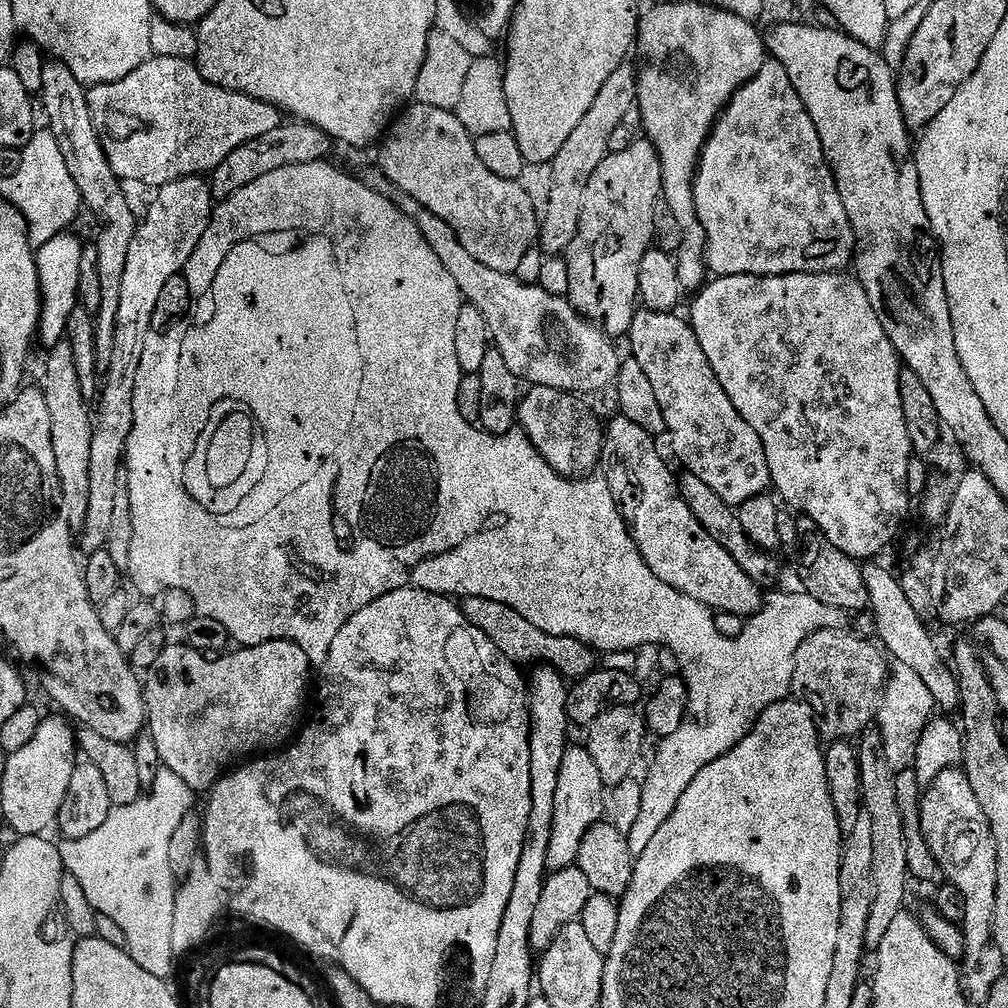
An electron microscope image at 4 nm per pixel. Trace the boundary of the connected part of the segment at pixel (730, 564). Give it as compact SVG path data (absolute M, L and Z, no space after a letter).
M613 416L604 428L604 449L600 455L602 475L616 496L620 513L646 566L650 566L666 586L674 586L683 596L694 598L717 613L729 612L743 618L755 616L762 603L760 585L714 542L698 518L690 514L690 506L680 497L677 473L672 473L660 457L653 436L646 434L642 426L630 422L630 418Z

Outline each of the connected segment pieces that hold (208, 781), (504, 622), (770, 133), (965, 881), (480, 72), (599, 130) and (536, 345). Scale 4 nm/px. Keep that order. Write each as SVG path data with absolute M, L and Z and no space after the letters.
M271 640L270 642L259 644L253 648L241 647L236 651L240 652L229 651L227 654L220 654L215 658L209 658L203 652L195 652L183 642L177 642L177 644L169 643L162 650L162 654L158 654L154 666L147 669L146 679L143 681L144 701L146 702L146 710L148 711L146 728L147 731L151 733L154 743L158 748L161 765L163 765L167 771L178 774L178 778L182 778L182 782L186 782L186 786L190 786L193 793L196 794L200 794L200 792L201 794L207 793L212 785L215 784L221 776L225 775L237 762L243 761L245 758L255 757L265 750L276 750L281 746L287 745L289 741L293 739L294 733L301 723L300 707L304 704L304 691L308 688L308 671L310 671L310 665L306 654L302 654L302 650L298 645L289 640Z
M466 596L462 600L462 611L471 624L478 626L478 630L482 630L482 634L486 634L486 638L490 638L494 646L498 646L498 650L511 664L517 666L547 665L558 670L561 676L572 682L595 672L598 667L598 656L593 649L569 636L551 636L538 630L538 626L526 622L526 618L518 614L518 610L510 610L510 606L502 606L502 602L490 602L490 598Z
M769 59L735 94L726 105L708 140L704 143L704 151L700 154L700 165L696 167L696 178L692 182L694 206L698 214L698 222L704 231L704 263L713 277L718 276L785 276L786 274L822 274L823 272L844 272L853 263L856 250L854 230L850 226L850 218L846 218L846 206L842 206L842 198L838 194L836 175L824 156L824 147L818 138L818 130L798 94L794 90L794 82L790 82L790 74L786 74L786 66L777 60Z
M963 767L942 770L938 778L923 789L920 798L920 826L930 854L944 871L944 880L955 886L962 894L964 903L964 955L967 963L980 960L980 952L994 944L994 890L998 882L994 834L990 834L990 822L982 814L978 798L970 787L968 775Z
M434 30L427 40L426 58L419 71L415 99L436 109L455 111L458 122L466 126L469 136L512 131L510 110L504 93L504 68L495 55L474 59L454 38Z
M625 62L606 78L602 90L598 90L598 98L594 98L594 103L590 105L590 110L586 110L586 118L578 122L578 127L570 133L570 138L566 138L562 150L552 160L550 171L552 171L552 181L548 184L548 201L542 204L542 215L540 221L540 235L538 237L538 247L545 257L563 257L569 246L574 242L578 234L578 226L582 218L582 198L588 185L590 174L598 170L598 166L609 154L610 134L618 130L629 119L627 116L633 115L636 103L636 78L638 75L637 65L632 62Z
M401 195L399 211L422 230L426 242L446 266L450 278L458 282L461 297L482 310L491 343L506 358L506 366L521 381L532 386L550 386L573 394L604 392L616 383L622 356L616 353L613 337L590 320L585 320L565 297L546 294L539 284L523 284L511 272L490 270L478 258L470 258L466 246L442 218L430 214L410 196Z

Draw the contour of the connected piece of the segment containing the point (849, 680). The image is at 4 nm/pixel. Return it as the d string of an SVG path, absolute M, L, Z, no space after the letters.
M827 628L810 634L794 658L792 692L810 706L816 728L828 742L848 742L873 727L884 707L884 690L890 679L885 653L875 643L848 631Z

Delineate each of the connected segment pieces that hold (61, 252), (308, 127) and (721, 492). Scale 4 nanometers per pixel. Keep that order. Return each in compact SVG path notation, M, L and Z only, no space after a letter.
M63 234L53 238L52 241L46 242L35 253L36 273L40 279L40 327L38 329L39 343L44 343L45 349L53 348L59 340L65 339L64 331L70 322L70 314L81 303L80 287L78 286L78 278L82 266L86 263L84 256L84 244L76 236L71 234Z
M282 122L278 130L270 130L270 134L262 134L262 138L254 142L246 142L238 146L234 154L226 154L226 158L222 158L220 165L210 174L213 201L230 199L234 194L238 194L238 190L242 190L242 186L250 186L250 182L258 182L262 174L282 170L282 166L327 161L332 147L334 147L332 137L318 130L318 126L303 122Z
M637 310L628 327L626 340L632 343L631 359L642 366L654 395L658 397L658 406L662 406L662 418L666 418L670 436L672 432L672 452L685 464L683 467L702 478L702 482L706 482L706 486L710 486L710 490L727 504L739 506L750 502L750 498L765 495L772 488L772 479L766 450L762 450L762 438L758 438L754 426L734 410L734 402L730 402L726 390L722 390L722 382L714 378L714 370L710 370L710 362L706 362L706 354L702 354L702 346L698 346L691 323L676 312Z

